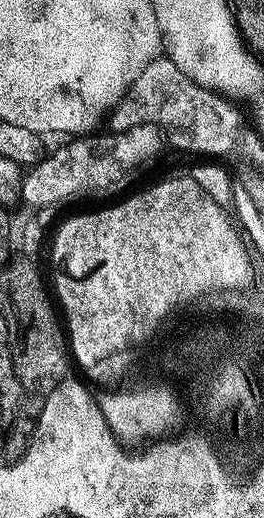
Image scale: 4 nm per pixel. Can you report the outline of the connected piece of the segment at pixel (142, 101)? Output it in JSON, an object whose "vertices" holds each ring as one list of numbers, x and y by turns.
{"vertices":[[159,58,151,60,140,78,134,80,134,86,126,93,126,97,115,106,108,117,108,128,112,132,123,132,137,124,153,124,164,133,165,139,174,148,182,152,199,152,202,158,222,158,225,152,230,152,240,140,242,116,238,113,239,105,225,97,220,92,213,92,210,88,200,86,188,78,175,66,171,60]]}

